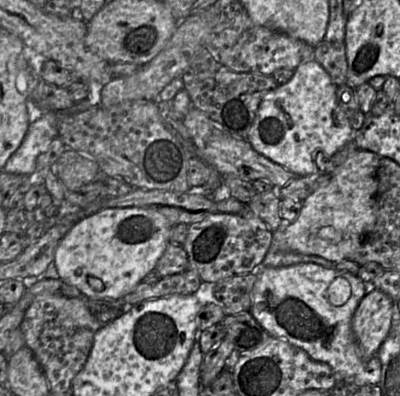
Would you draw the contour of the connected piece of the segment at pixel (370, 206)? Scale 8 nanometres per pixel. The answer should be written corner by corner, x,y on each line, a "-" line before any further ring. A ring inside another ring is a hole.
357,149
339,165
329,179
305,200
299,217
293,223
283,225
283,242
281,250
305,255
315,255
331,262
350,260
354,252
360,247
365,236
373,229
377,220
378,203
378,164
380,156
374,152

